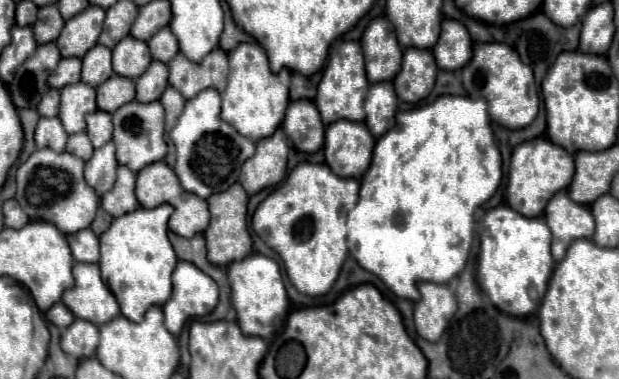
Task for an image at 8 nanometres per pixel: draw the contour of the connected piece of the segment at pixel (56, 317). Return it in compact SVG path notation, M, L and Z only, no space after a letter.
M59 301L59 303L55 303L49 311L45 311L45 319L47 321L51 321L51 323L55 323L57 327L69 327L69 323L73 323L73 313Z

